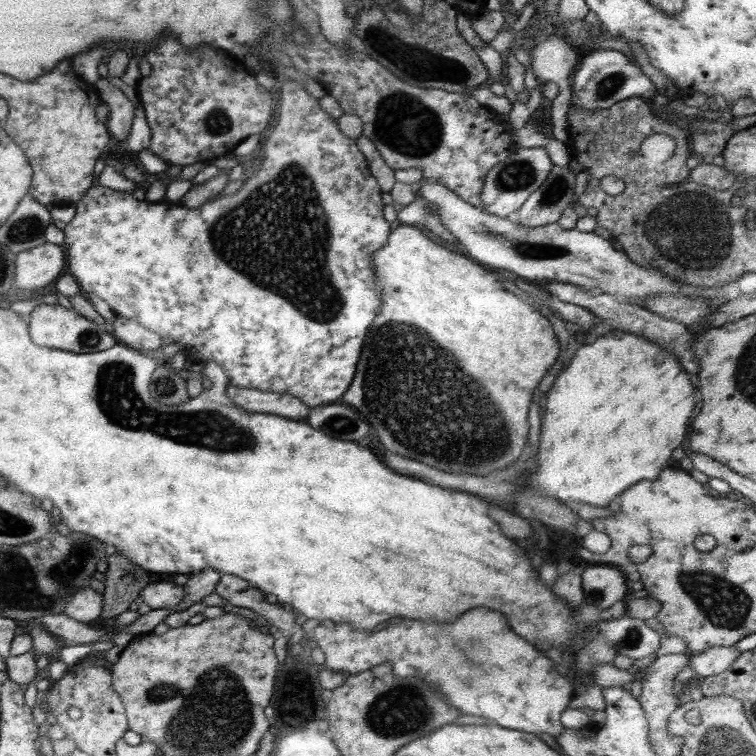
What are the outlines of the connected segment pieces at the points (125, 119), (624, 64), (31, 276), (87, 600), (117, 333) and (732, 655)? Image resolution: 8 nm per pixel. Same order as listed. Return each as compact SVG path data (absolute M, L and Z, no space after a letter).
M101 77L94 85L99 98L110 108L106 124L110 136L116 140L126 140L130 134L135 104L120 88L109 83L105 77Z
M597 49L583 58L580 69L574 75L571 106L583 111L610 108L619 100L628 97L641 97L652 101L657 92L655 84L642 72L637 63L628 60L621 51Z
M44 243L17 253L14 260L14 286L34 291L54 283L64 268L64 252L60 245Z
M92 587L77 590L66 605L64 614L88 624L100 620L103 611L103 596Z
M116 315L114 320L114 331L112 335L117 339L118 344L138 350L156 350L162 346L162 338L154 332L148 332L146 328L134 324L132 320L124 320L123 316Z
M710 646L708 650L689 656L689 664L696 678L724 672L738 657L739 650L732 646Z

